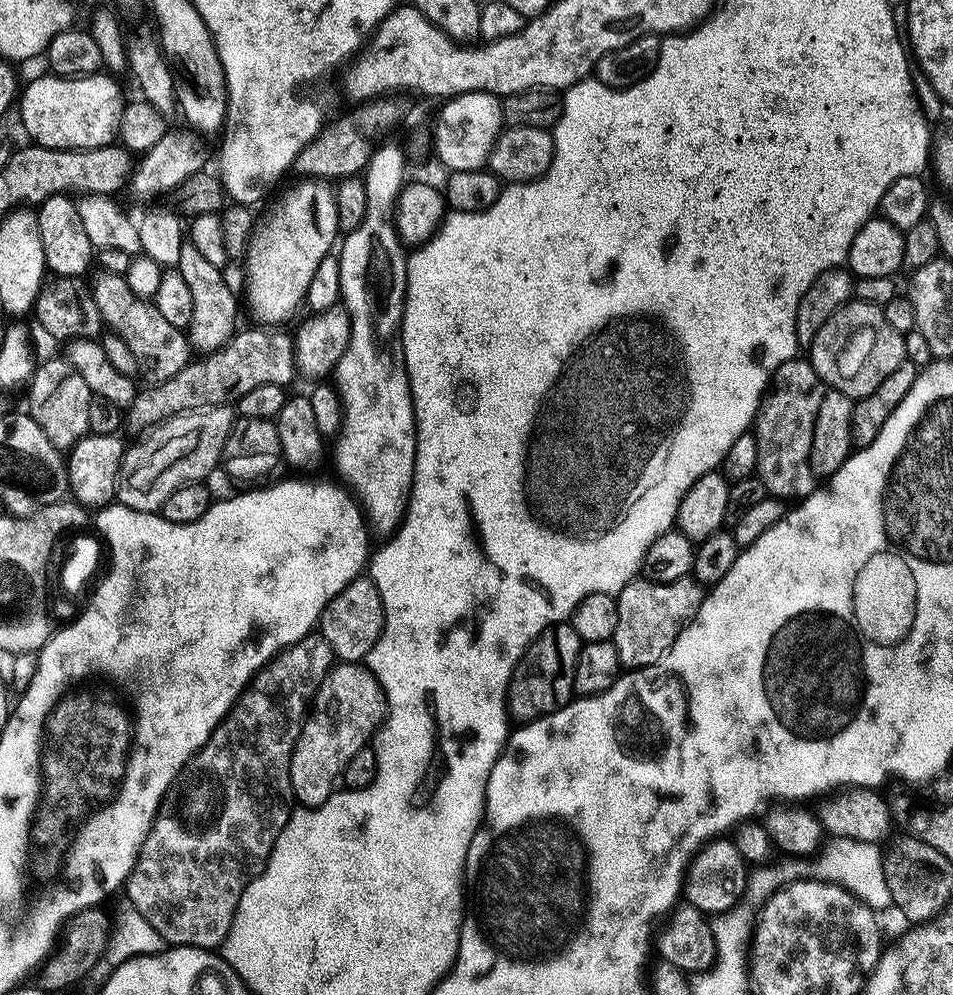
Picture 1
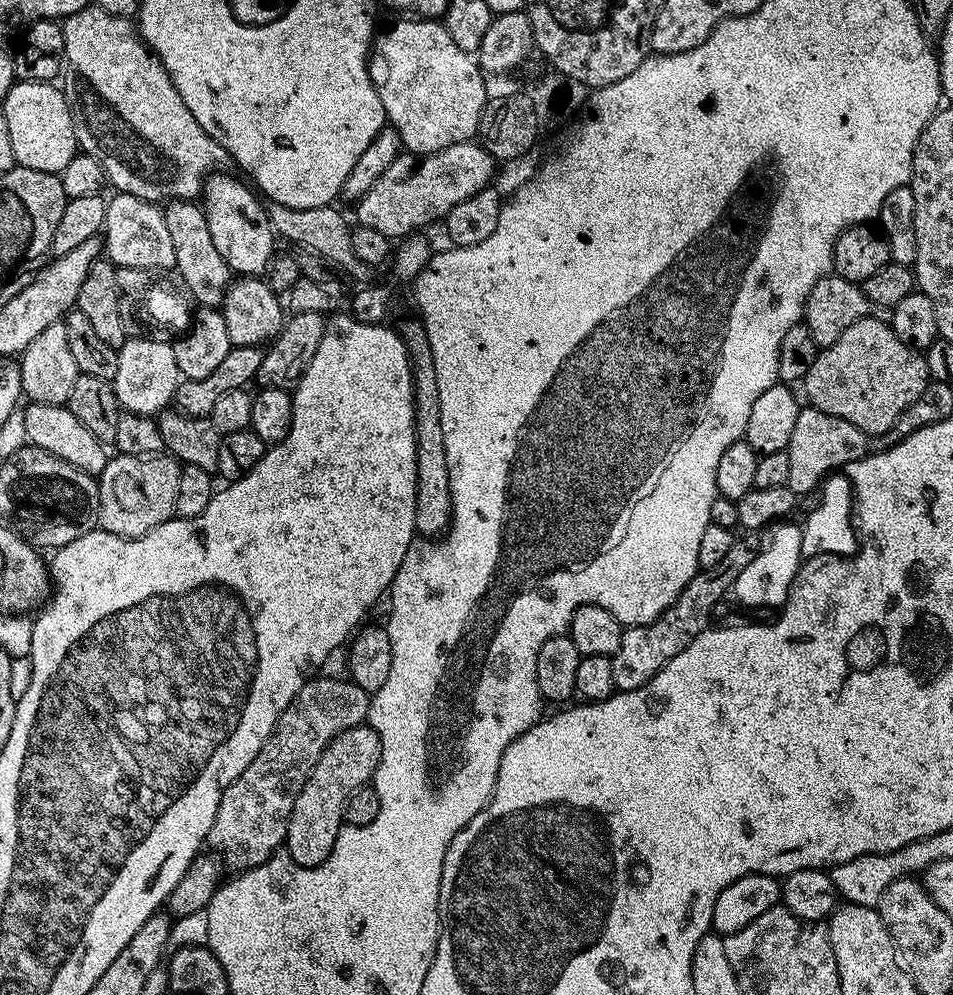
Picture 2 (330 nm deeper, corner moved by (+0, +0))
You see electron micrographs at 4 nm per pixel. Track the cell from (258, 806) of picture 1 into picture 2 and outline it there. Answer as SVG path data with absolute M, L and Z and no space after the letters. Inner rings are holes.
M320 676L305 680L302 690L278 718L270 738L258 750L254 762L222 794L214 826L208 831L207 847L232 870L262 866L288 839L288 823L294 802L303 790L312 767L338 734L368 719L370 693L351 679Z

